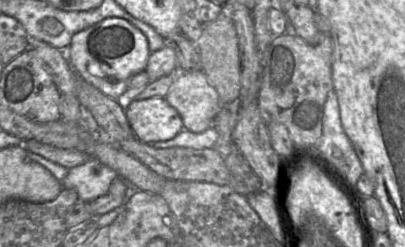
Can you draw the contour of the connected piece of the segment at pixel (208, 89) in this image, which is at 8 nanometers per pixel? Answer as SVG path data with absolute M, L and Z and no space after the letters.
M203 70L177 71L164 98L181 116L183 129L193 133L210 128L221 107Z

